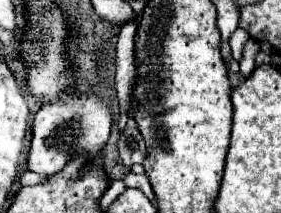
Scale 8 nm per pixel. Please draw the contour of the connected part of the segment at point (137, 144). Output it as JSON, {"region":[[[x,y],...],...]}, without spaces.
{"region":[[[129,119],[127,127],[123,129],[123,133],[119,137],[119,157],[121,157],[121,161],[123,161],[125,167],[141,163],[147,157],[145,141],[143,141],[141,133],[137,131],[133,119]]]}

